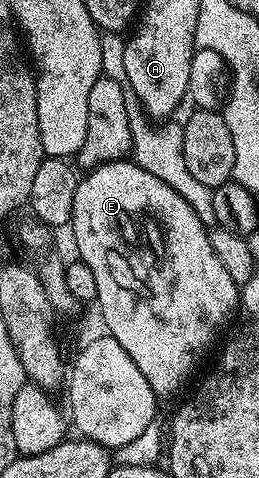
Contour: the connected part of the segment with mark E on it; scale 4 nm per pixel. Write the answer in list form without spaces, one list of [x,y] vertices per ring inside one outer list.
[[[132,159],[108,161],[97,165],[78,180],[71,222],[72,229],[73,241],[77,244],[76,256],[83,263],[87,263],[87,267],[91,267],[91,271],[95,274],[96,304],[101,305],[101,317],[105,320],[106,327],[109,328],[106,329],[108,336],[114,337],[119,343],[119,347],[123,347],[123,351],[127,351],[127,355],[131,355],[135,367],[139,367],[139,371],[143,371],[147,383],[151,383],[151,391],[157,398],[165,399],[165,397],[175,396],[180,391],[181,384],[188,379],[189,372],[196,367],[197,360],[208,351],[209,344],[216,339],[217,332],[228,323],[229,316],[239,309],[239,287],[231,279],[231,275],[227,275],[223,263],[219,263],[219,258],[215,256],[215,251],[211,247],[209,229],[199,219],[199,215],[195,215],[195,211],[191,211],[191,203],[187,203],[187,199],[183,199],[183,195],[171,191],[171,187],[167,187],[167,183],[163,183],[163,179],[155,179],[155,175],[151,175],[151,171],[143,171],[143,167],[139,167]]]

